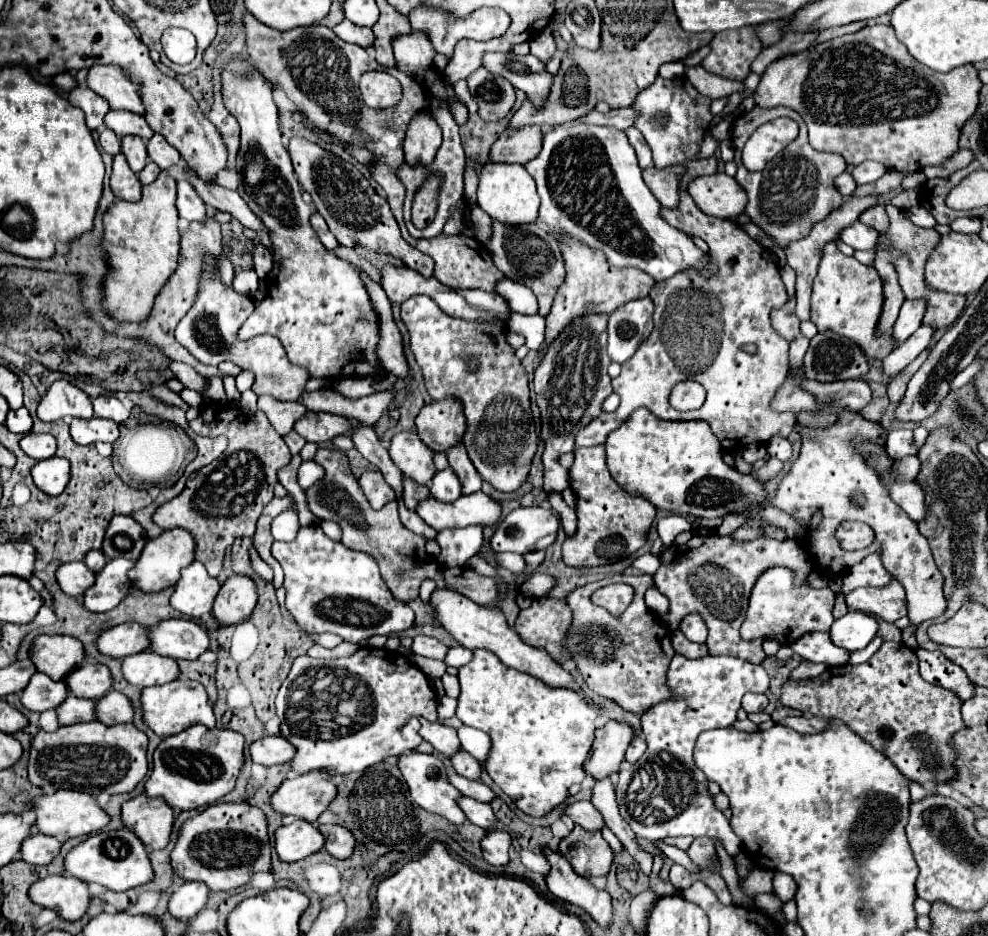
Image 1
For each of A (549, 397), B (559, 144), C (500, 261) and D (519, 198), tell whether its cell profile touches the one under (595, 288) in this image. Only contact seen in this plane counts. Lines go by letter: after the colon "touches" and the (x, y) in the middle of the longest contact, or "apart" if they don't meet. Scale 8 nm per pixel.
A: touches (569, 322)
B: touches (605, 254)
C: touches (564, 276)
D: apart

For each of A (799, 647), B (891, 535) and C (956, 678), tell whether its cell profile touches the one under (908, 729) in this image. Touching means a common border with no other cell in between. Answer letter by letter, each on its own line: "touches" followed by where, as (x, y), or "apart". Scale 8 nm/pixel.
A: touches (837, 665)
B: touches (907, 646)
C: touches (932, 682)

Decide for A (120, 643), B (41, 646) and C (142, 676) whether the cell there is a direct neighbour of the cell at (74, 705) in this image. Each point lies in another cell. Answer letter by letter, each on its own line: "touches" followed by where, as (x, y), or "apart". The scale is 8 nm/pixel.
A: apart
B: apart
C: apart

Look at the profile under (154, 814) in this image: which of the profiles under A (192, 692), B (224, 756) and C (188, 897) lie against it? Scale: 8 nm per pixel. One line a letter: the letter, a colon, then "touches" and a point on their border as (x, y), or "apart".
A: apart
B: touches (162, 799)
C: apart

